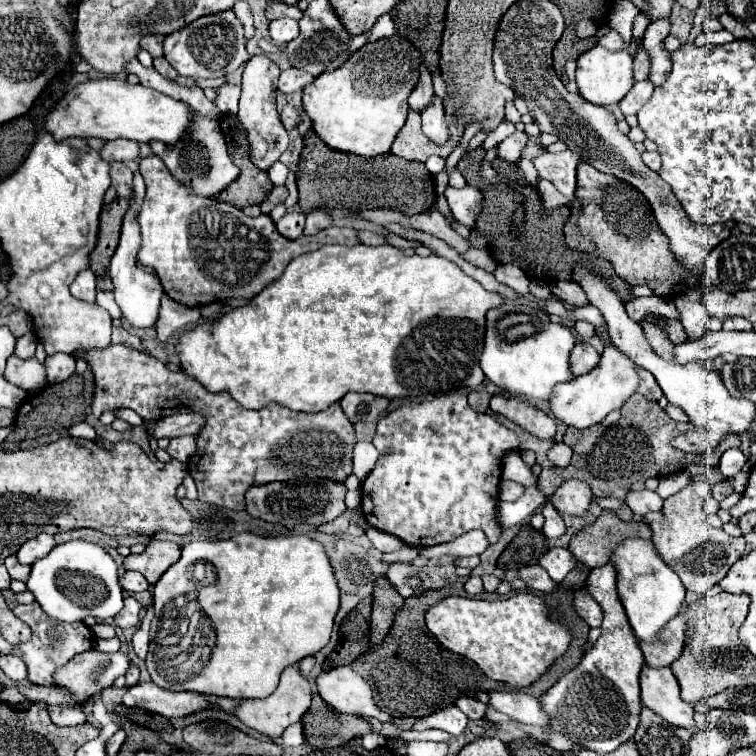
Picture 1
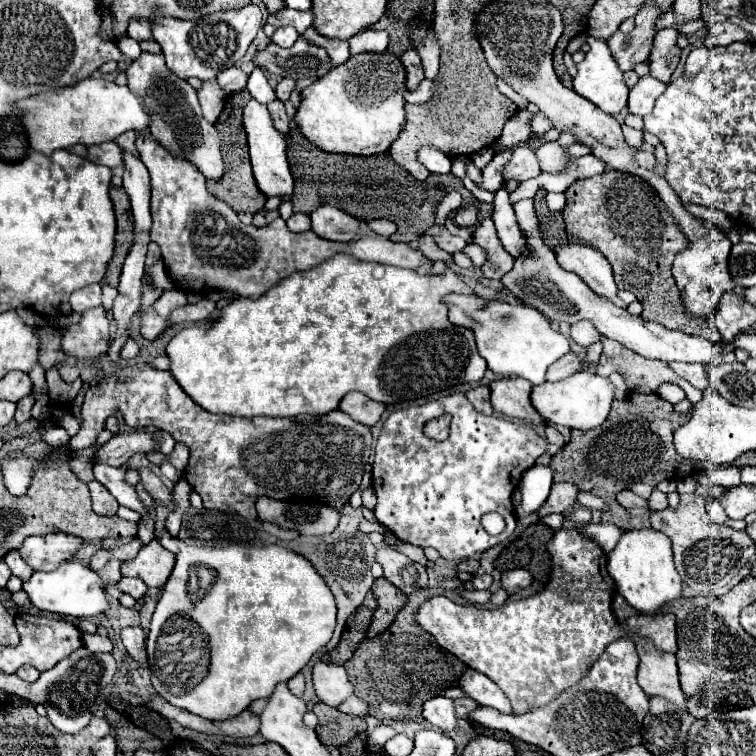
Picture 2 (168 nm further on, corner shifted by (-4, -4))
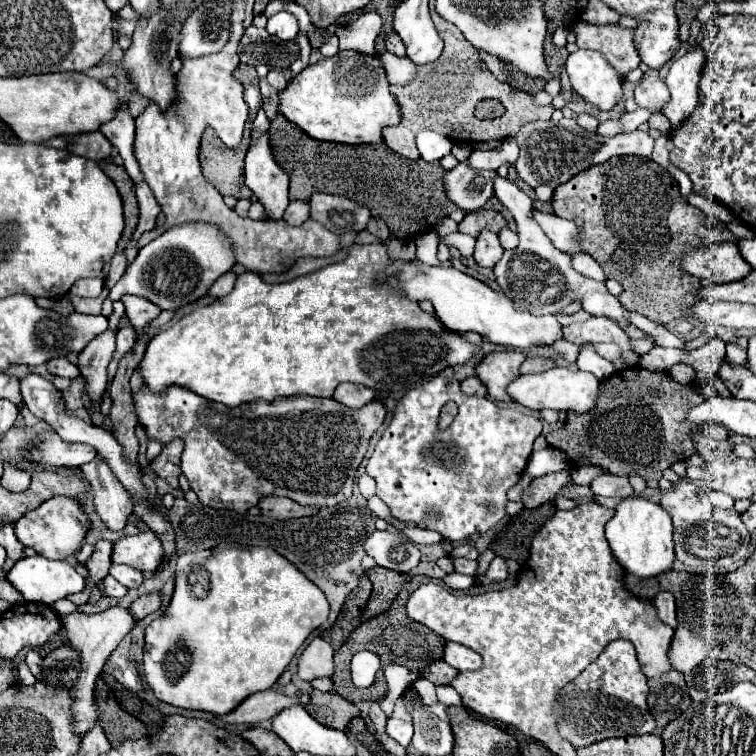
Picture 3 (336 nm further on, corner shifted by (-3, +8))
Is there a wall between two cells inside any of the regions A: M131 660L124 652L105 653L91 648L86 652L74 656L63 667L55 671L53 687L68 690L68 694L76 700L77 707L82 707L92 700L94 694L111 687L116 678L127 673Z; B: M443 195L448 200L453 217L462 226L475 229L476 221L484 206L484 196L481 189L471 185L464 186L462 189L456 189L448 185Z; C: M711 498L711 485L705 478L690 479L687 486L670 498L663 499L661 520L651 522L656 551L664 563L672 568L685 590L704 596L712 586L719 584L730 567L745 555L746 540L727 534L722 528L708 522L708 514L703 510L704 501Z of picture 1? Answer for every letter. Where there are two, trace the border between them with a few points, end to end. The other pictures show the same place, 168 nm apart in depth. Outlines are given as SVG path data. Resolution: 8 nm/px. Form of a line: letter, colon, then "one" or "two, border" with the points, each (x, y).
A: one
B: one
C: one

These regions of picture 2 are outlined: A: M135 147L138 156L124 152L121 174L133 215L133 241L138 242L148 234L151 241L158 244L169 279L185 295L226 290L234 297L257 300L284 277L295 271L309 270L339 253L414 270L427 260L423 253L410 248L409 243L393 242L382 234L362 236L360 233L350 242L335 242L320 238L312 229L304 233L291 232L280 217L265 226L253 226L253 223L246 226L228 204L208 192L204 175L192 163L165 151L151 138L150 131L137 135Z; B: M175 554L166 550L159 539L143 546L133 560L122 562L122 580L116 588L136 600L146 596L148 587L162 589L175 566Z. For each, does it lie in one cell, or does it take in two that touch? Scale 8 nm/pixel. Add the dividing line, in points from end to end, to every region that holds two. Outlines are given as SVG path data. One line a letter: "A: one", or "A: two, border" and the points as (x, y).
A: two, border (138, 155), (148, 172), (150, 181), (151, 225), (148, 233)
B: two, border (124, 577), (139, 577), (148, 586)

